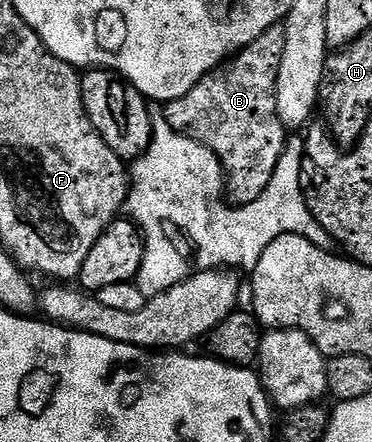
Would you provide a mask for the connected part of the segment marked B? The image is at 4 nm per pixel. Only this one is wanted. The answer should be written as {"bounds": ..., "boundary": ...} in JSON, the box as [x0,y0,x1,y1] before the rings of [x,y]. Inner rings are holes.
{"bounds":[174,24,289,206],"boundary":[[[280,24],[257,36],[253,44],[249,44],[222,66],[216,68],[213,71],[214,77],[219,77],[219,83],[216,86],[210,86],[210,81],[201,81],[184,98],[179,99],[174,107],[182,133],[196,138],[219,157],[219,163],[223,165],[225,175],[226,197],[237,206],[247,206],[253,200],[257,200],[261,192],[265,192],[277,166],[277,160],[283,155],[283,148],[287,145],[289,134],[277,116],[277,100],[275,99],[277,72],[281,68],[281,56],[284,52],[285,28]]]}

